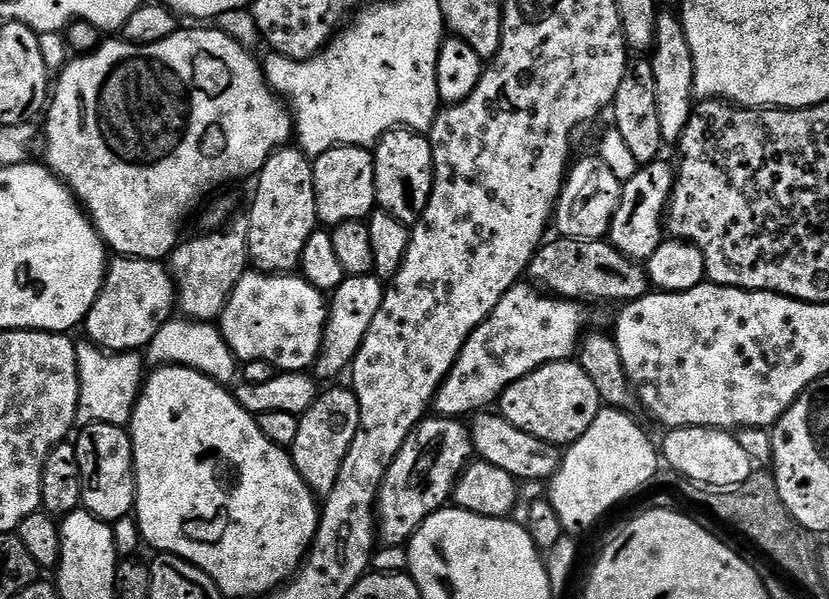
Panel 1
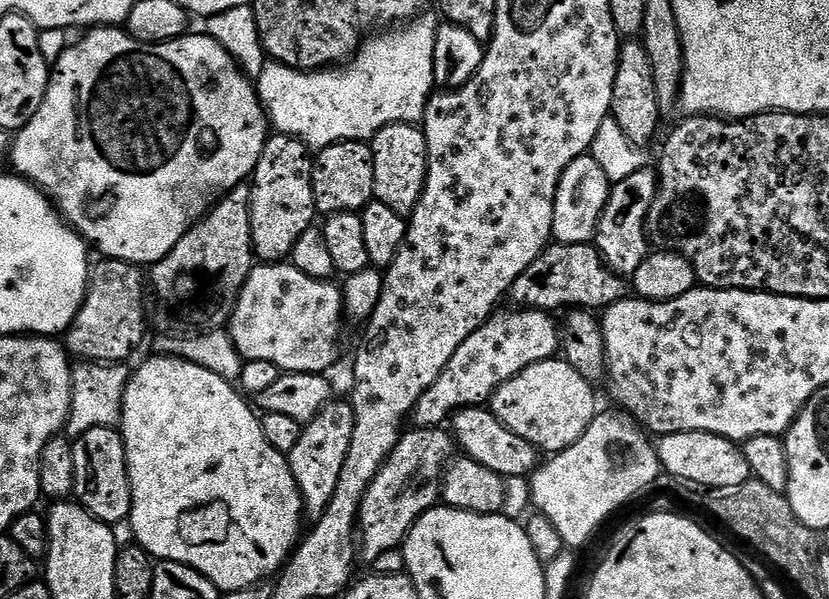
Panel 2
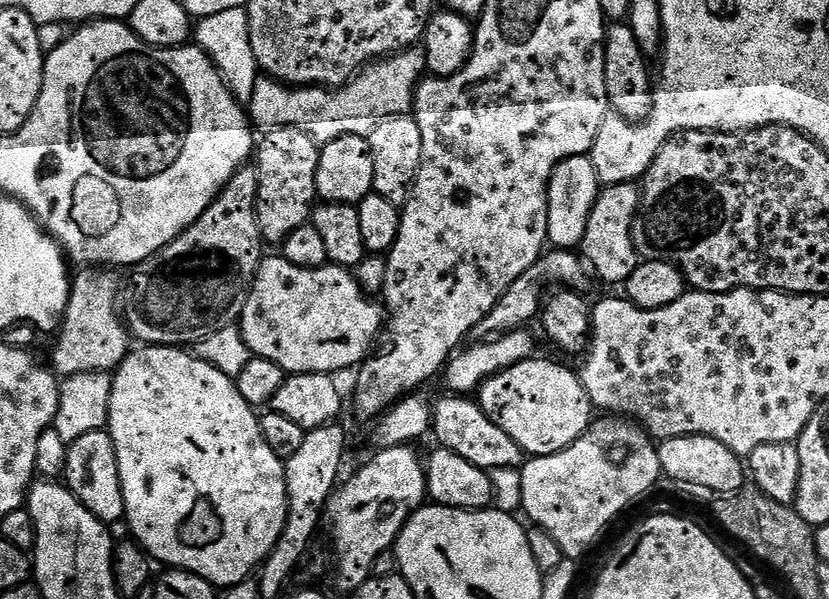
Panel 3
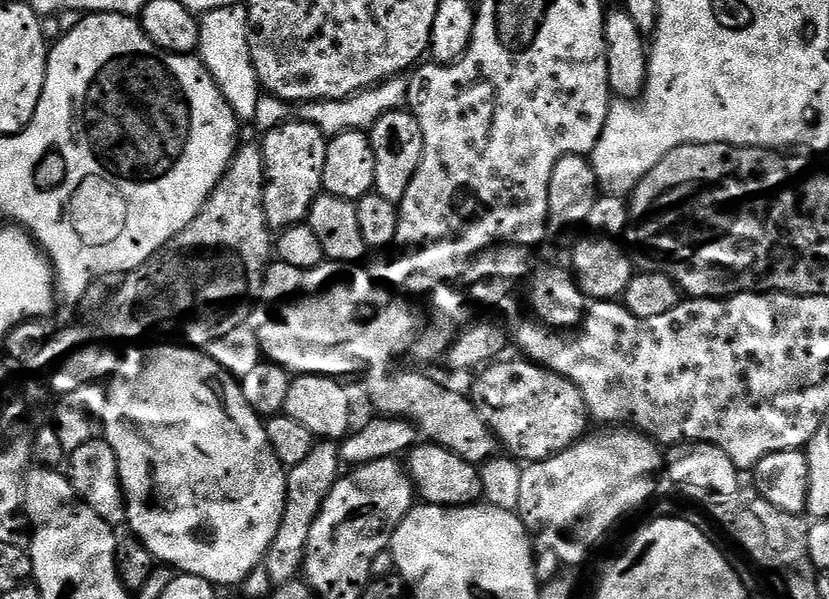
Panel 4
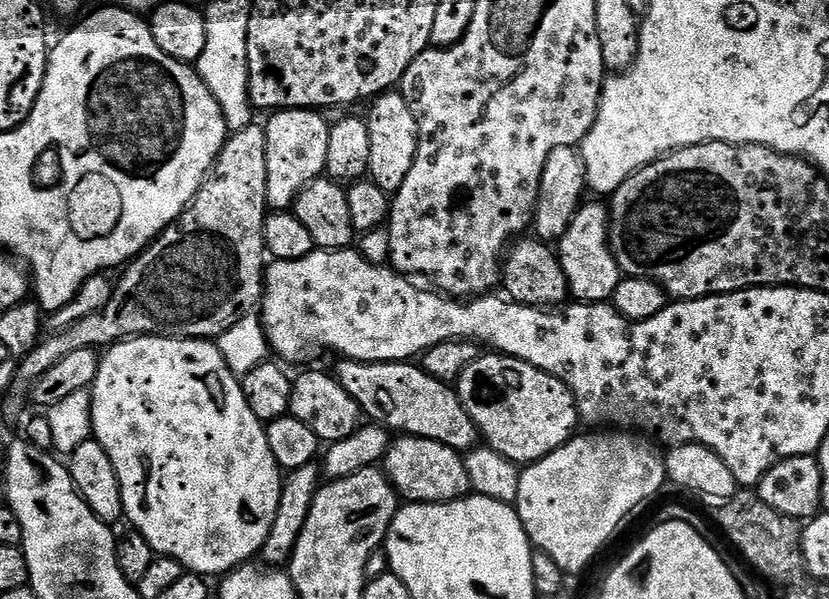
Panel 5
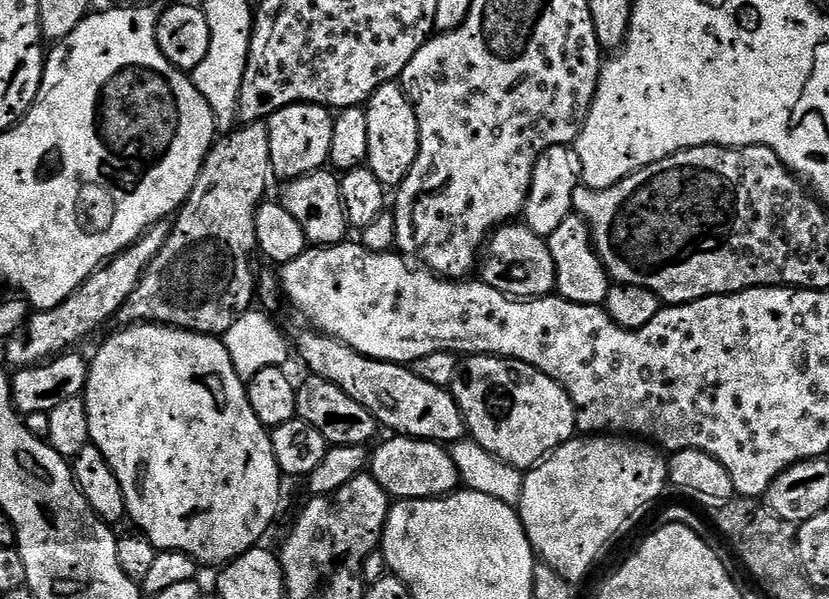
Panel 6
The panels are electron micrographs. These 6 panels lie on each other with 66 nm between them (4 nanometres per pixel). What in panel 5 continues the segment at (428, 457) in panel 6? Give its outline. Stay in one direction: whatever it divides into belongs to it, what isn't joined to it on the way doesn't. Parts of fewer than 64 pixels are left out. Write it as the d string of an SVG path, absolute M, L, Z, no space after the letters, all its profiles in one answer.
M401 435L400 440L391 445L388 455L382 461L382 471L392 482L393 488L405 501L421 504L447 504L449 500L461 499L473 491L470 474L464 465L464 456L455 448L446 446L437 440L427 440L421 436Z

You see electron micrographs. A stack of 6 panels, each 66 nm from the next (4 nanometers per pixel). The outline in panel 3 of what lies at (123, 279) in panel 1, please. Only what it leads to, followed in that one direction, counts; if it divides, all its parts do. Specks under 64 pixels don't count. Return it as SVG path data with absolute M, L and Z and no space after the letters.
M84 266L80 272L71 277L72 292L68 296L68 305L64 311L64 319L59 325L60 345L52 352L50 367L57 377L63 378L82 374L83 372L106 372L111 373L119 368L120 363L126 359L130 351L130 333L128 326L124 322L118 301L122 296L122 280L115 276L115 271L109 270L104 266Z

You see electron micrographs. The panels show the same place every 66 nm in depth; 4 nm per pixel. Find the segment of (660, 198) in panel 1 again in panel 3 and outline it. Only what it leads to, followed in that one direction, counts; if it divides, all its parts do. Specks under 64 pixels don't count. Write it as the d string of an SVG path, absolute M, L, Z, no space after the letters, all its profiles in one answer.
M635 183L609 184L601 191L594 210L590 214L582 252L585 252L583 255L591 271L593 273L596 271L608 284L627 285L630 274L634 274L638 257L636 247L632 244L632 223L636 221L636 214L640 211L641 203L642 192Z

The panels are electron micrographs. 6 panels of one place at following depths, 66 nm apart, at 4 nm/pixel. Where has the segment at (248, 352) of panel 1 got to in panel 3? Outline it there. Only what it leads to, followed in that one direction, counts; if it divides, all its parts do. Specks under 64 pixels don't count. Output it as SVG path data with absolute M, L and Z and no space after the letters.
M265 255L243 297L238 327L252 356L261 356L282 366L285 373L337 374L336 372L342 371L343 368L355 369L372 350L372 339L379 332L381 335L382 308L377 301L376 305L372 300L375 299L366 295L355 275L339 264L329 262L322 268L299 268L285 260L283 255Z

